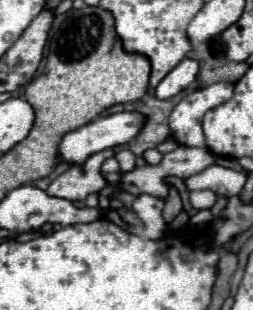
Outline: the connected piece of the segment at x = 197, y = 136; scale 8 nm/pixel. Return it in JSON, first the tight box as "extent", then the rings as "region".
{"extent":[169,83,233,147],"region":[[[213,83],[205,89],[197,89],[189,95],[185,95],[173,109],[169,117],[171,135],[175,139],[181,139],[181,145],[187,147],[203,147],[205,135],[201,129],[203,115],[207,109],[213,109],[225,101],[229,101],[233,95],[231,83]]]}

